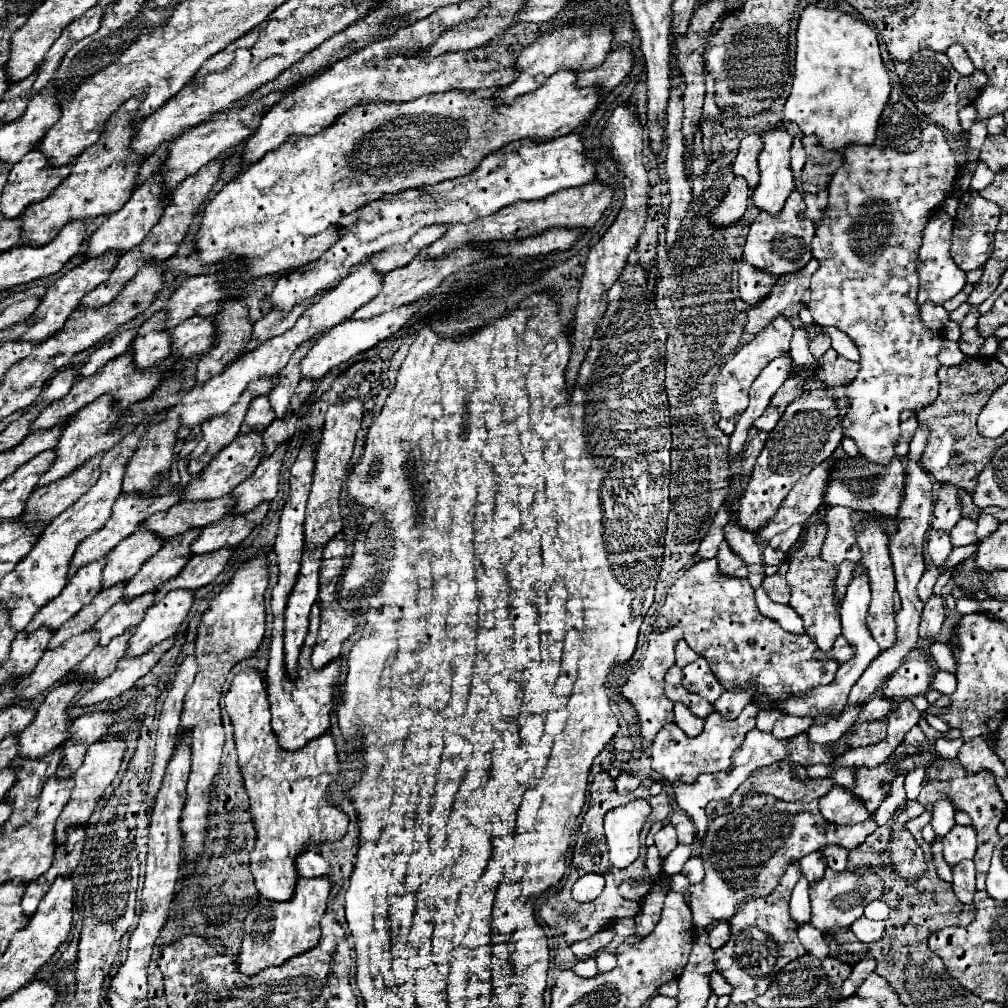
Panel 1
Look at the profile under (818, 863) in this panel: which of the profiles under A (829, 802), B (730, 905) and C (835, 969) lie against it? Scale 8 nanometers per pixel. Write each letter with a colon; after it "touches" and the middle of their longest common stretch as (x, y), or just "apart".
A: apart
B: touches (809, 853)
C: apart

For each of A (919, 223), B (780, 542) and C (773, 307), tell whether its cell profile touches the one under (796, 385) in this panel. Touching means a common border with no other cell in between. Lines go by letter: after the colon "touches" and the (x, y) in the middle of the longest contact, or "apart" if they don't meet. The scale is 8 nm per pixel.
A: touches (847, 393)
B: apart
C: apart

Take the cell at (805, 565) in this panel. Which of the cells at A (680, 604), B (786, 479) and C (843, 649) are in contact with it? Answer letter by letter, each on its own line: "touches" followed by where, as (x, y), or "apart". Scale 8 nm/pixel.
A: touches (812, 640)
B: apart
C: touches (831, 647)

